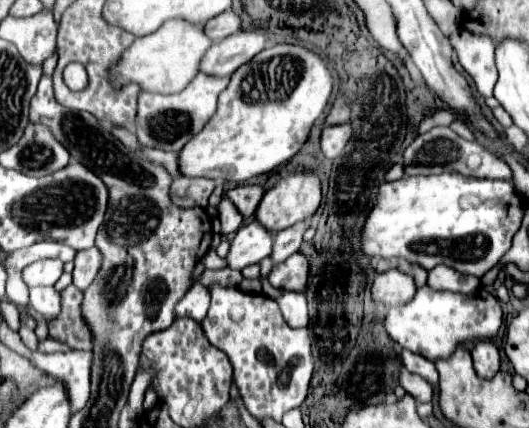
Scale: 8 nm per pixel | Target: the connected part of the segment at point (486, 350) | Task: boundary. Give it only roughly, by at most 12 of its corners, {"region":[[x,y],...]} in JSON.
{"region":[[474,343],[474,369],[482,379],[500,371],[498,347]]}

